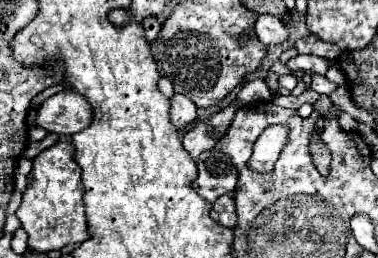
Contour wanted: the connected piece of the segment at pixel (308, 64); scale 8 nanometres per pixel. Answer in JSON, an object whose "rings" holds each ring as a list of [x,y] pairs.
{"rings":[[[299,54],[297,58],[289,60],[287,62],[289,70],[295,74],[299,70],[305,70],[305,72],[317,72],[317,74],[325,74],[329,70],[329,62],[325,58],[319,58],[319,56],[303,56]]]}

